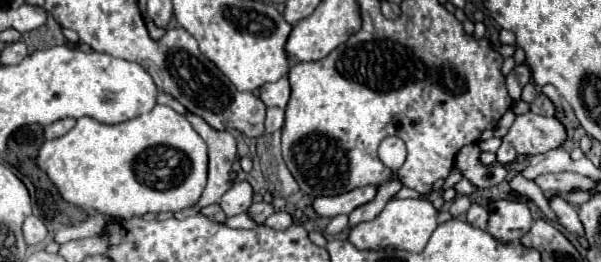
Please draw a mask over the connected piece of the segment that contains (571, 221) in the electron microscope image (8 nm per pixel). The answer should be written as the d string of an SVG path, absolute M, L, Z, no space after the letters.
M555 199L555 203L549 203L549 205L551 205L551 209L555 211L555 215L559 217L559 223L561 223L569 233L573 233L573 235L577 235L577 237L583 237L583 235L585 235L583 223L579 221L575 207L571 207L565 199Z

